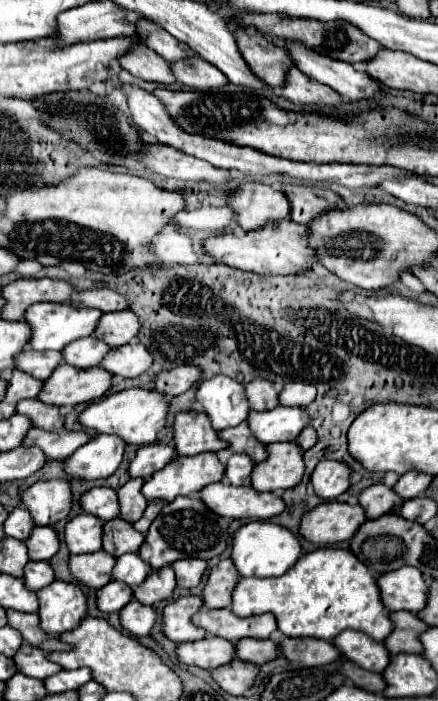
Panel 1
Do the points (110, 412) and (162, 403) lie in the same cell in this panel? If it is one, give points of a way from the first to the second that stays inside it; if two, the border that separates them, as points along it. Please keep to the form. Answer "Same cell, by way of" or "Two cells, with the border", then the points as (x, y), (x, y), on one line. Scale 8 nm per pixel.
Same cell, by way of (136, 410)

